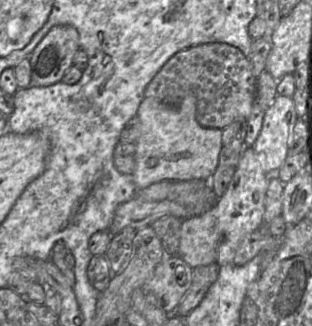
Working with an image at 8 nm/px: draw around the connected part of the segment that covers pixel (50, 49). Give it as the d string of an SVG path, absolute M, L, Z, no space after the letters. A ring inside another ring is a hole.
M56 25L30 55L31 85L50 86L62 81L80 49L78 31L71 25Z

